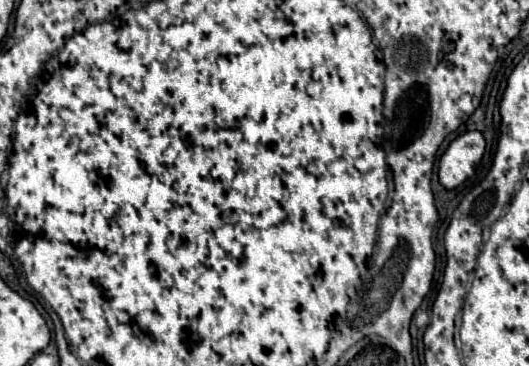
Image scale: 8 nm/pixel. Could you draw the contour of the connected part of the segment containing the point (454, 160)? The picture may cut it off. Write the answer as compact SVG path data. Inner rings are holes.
M467 131L455 137L439 159L439 181L445 189L459 187L475 173L485 151L485 139L479 131Z

